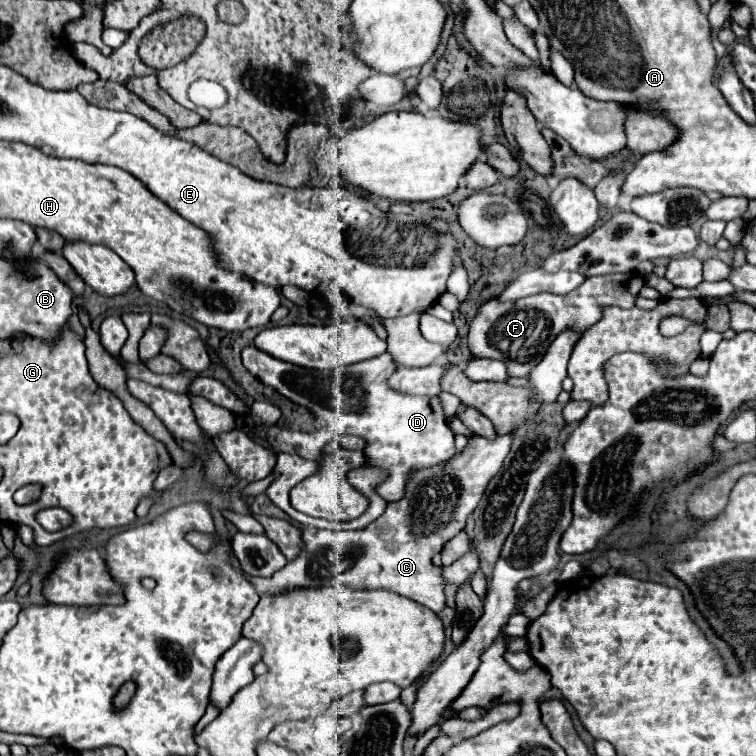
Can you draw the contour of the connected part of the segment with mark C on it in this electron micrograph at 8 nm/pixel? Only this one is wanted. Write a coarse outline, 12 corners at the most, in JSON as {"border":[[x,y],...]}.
{"border":[[514,433],[414,471],[360,531],[302,529],[256,591],[388,589],[444,609],[432,557],[464,529]]}

